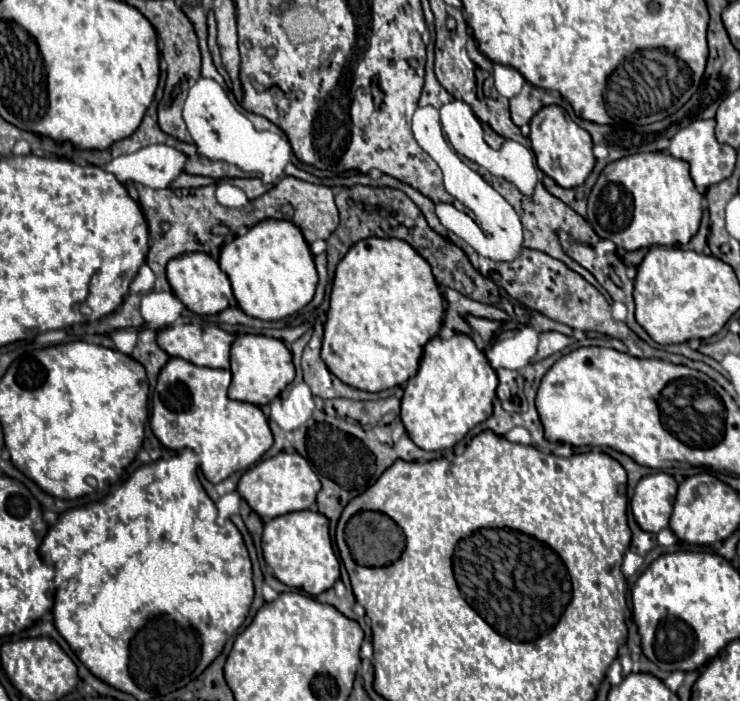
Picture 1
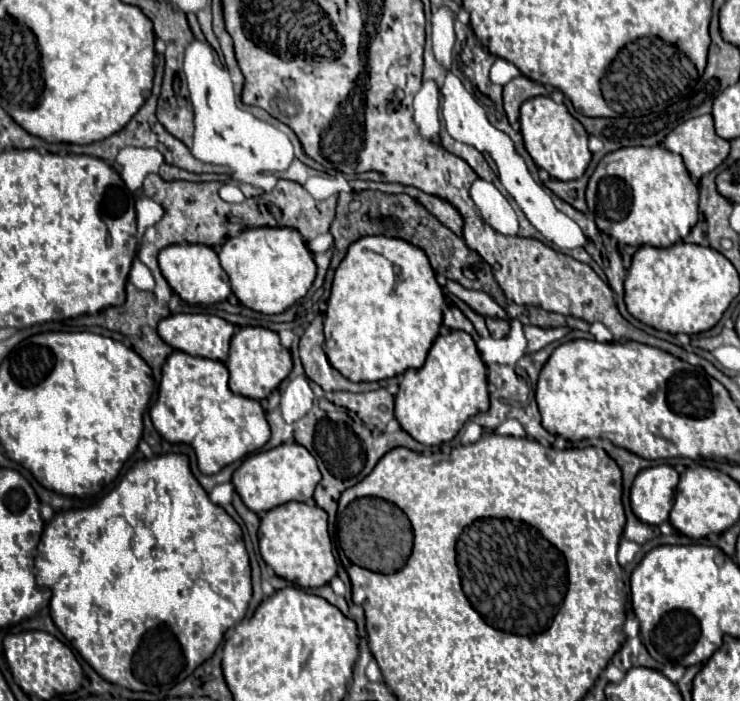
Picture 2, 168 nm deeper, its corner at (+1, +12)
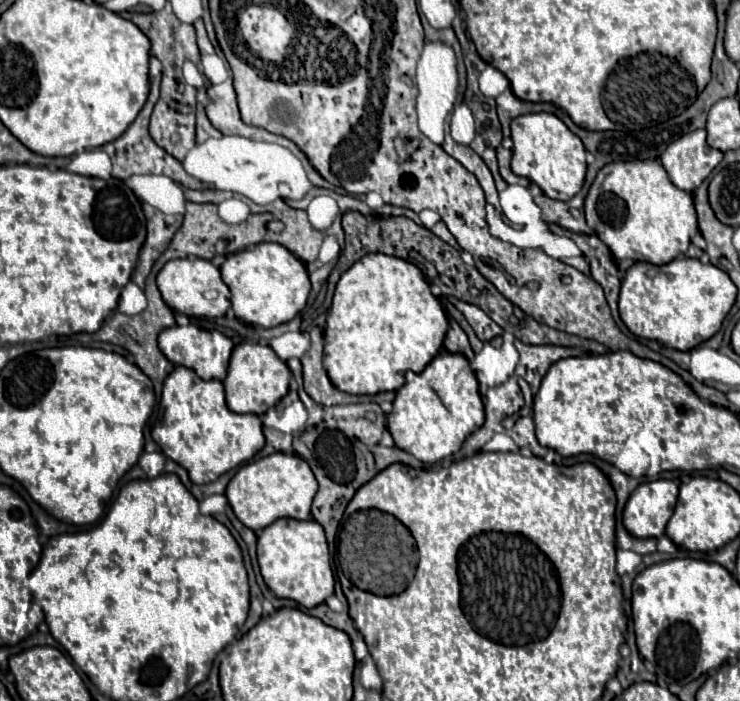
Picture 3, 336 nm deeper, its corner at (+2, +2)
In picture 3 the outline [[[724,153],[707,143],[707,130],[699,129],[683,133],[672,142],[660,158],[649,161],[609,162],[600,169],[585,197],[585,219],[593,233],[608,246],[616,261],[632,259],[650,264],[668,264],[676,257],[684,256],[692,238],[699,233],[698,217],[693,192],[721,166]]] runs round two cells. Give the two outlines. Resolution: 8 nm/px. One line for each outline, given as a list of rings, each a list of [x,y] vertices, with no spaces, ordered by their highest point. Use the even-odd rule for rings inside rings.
[[[707,130],[683,133],[672,142],[659,161],[670,181],[680,190],[693,194],[699,186],[721,166],[724,153],[707,143]]]
[[[661,161],[609,162],[600,169],[585,197],[585,219],[593,233],[608,246],[616,261],[632,259],[650,264],[668,264],[684,256],[692,238],[699,233],[698,217],[692,194],[680,190],[668,177]]]

